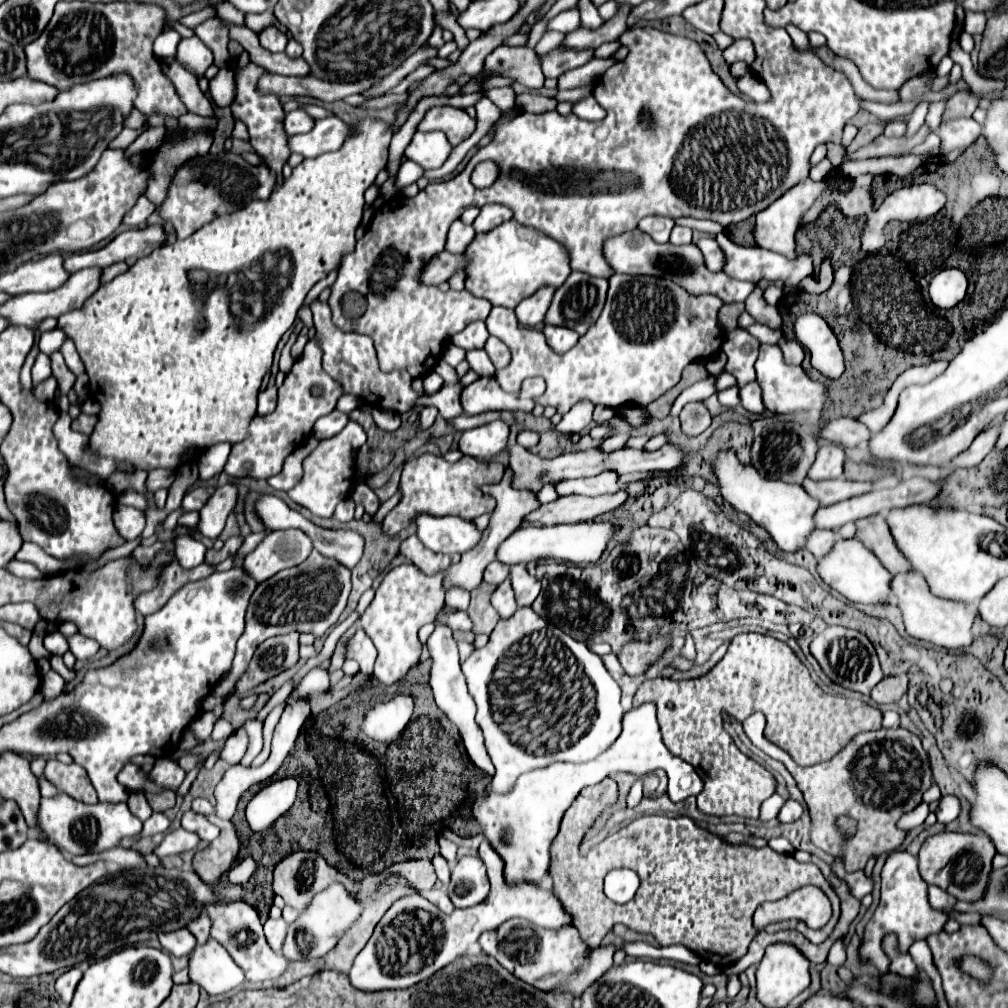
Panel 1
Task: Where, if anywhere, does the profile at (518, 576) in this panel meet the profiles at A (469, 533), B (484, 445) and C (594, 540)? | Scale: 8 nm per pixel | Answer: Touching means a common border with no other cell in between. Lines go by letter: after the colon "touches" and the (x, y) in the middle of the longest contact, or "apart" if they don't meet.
A: apart
B: apart
C: touches (520, 563)

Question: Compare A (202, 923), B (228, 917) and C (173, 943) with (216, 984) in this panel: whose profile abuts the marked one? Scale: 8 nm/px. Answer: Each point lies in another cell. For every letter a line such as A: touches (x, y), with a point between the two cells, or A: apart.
A: touches (204, 943)
B: touches (230, 955)
C: touches (192, 951)

